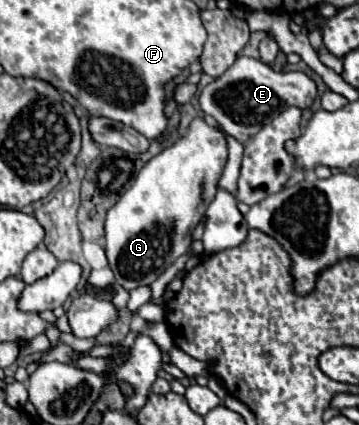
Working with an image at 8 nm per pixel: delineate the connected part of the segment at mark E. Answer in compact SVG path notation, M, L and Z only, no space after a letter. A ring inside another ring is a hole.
M237 57L235 63L215 81L205 85L199 93L199 105L205 115L211 115L227 135L235 137L239 143L247 143L263 125L271 123L273 117L285 107L311 107L317 95L315 83L299 71L273 71L269 65L251 59Z

